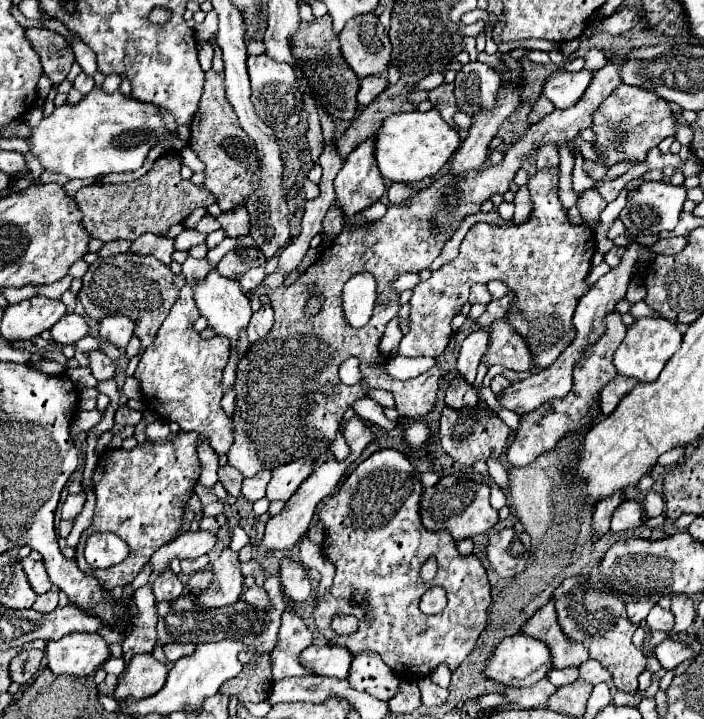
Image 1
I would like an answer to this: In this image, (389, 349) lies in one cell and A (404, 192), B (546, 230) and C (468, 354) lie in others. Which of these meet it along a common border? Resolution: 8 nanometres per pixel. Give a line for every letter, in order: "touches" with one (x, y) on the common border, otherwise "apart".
A: apart
B: touches (399, 344)
C: apart

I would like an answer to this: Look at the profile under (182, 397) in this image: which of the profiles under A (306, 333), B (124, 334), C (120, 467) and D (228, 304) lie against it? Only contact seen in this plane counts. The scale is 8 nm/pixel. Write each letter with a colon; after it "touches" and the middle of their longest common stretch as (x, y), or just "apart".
A: touches (232, 435)
B: apart
C: touches (193, 431)
D: touches (194, 290)

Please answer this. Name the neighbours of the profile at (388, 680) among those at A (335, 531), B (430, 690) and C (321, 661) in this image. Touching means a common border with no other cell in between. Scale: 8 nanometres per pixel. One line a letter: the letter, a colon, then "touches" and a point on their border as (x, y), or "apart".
A: touches (381, 660)
B: apart
C: touches (350, 666)

